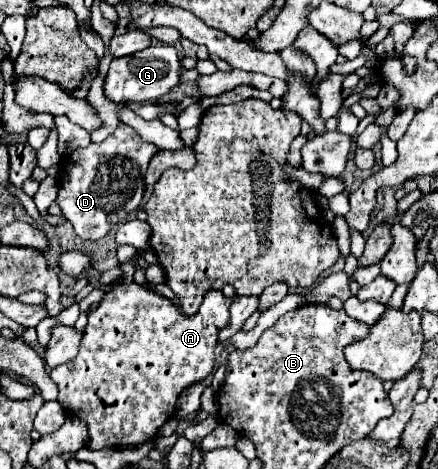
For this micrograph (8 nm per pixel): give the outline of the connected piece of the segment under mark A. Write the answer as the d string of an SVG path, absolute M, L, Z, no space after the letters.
M139 251L133 260L121 264L125 284L117 290L107 292L97 310L89 314L89 322L83 330L85 336L81 340L81 350L77 358L49 372L53 382L57 382L59 386L59 398L57 398L59 404L69 414L87 422L91 450L111 446L137 446L157 438L159 428L173 416L179 394L187 386L205 380L213 372L217 336L219 330L225 328L229 322L227 298L223 296L221 290L209 290L209 294L205 294L199 312L195 312L193 316L185 316L167 296L137 286L133 282L133 274L129 273L135 272L135 263L138 259Z

